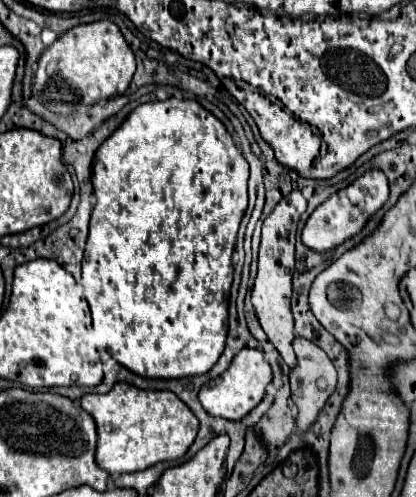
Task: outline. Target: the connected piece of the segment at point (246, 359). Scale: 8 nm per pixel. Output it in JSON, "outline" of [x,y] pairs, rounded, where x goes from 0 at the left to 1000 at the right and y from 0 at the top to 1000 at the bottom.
{"outline":[[[587,698],[577,710],[567,710],[567,718],[558,722],[553,738],[524,759],[500,767],[486,783],[481,783],[481,811],[486,819],[519,839],[538,839],[553,847],[577,847],[582,839],[591,839],[635,799],[639,775],[654,767],[654,742],[644,734],[644,726],[635,722],[635,710],[620,702],[596,702]]]}

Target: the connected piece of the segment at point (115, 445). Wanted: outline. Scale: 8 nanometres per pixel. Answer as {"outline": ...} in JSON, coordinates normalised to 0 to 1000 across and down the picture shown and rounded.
{"outline":[[[279,771],[269,787],[250,795],[212,791],[192,803],[197,819],[226,839],[236,859],[236,899],[231,899],[231,932],[260,948],[264,956],[288,952],[327,952],[365,940],[380,928],[413,928],[447,915],[452,899],[466,891],[476,871],[471,835],[442,815],[413,787],[341,787],[308,771]]]}

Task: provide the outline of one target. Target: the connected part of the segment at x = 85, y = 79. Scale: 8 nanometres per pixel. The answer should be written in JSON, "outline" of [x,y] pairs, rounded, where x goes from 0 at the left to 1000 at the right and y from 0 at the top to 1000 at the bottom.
{"outline":[[[226,42],[163,58],[101,107],[77,187],[120,223],[168,231],[188,211],[221,211],[240,199],[293,191],[308,179],[322,143],[322,107],[298,82],[284,50],[269,42]]]}

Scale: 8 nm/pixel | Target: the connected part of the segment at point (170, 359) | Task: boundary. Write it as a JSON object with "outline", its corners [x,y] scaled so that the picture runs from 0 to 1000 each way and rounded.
{"outline":[[[399,199],[399,203],[365,203],[327,215],[303,243],[240,292],[226,316],[226,344],[221,344],[221,372],[231,392],[231,412],[216,437],[216,473],[202,501],[197,521],[197,577],[221,626],[221,654],[231,674],[250,686],[260,710],[303,742],[337,759],[356,763],[433,763],[433,759],[466,759],[500,751],[538,706],[538,686],[548,670],[548,590],[558,573],[558,505],[567,493],[567,469],[577,441],[591,425],[596,388],[596,328],[582,316],[577,300],[563,292],[558,276],[548,272],[543,256],[495,223],[476,203],[462,199]]]}

